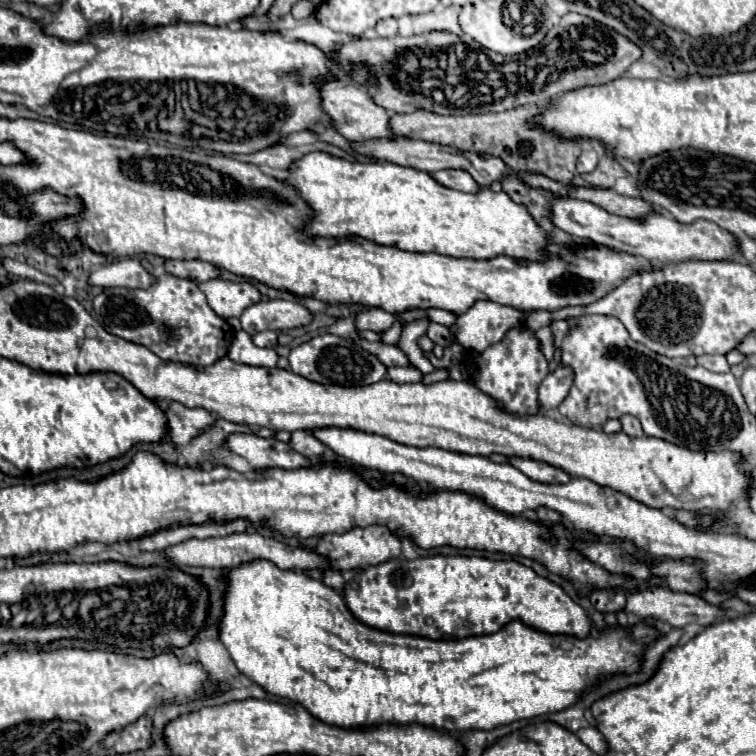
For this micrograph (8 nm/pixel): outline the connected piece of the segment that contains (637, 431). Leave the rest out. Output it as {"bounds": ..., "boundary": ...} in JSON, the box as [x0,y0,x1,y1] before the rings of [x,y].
{"bounds":[620,414,644,436],"boundary":[[[624,414],[620,418],[620,424],[622,424],[622,430],[628,434],[628,436],[644,436],[642,432],[642,426],[640,426],[640,420],[632,414]]]}

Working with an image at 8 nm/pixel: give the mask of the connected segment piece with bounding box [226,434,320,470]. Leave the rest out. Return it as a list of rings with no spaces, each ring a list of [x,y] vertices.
[[[232,434],[226,448],[242,458],[246,458],[254,468],[304,468],[304,464],[320,464],[320,460],[310,460],[292,452],[292,448],[276,438],[260,438],[256,434]]]

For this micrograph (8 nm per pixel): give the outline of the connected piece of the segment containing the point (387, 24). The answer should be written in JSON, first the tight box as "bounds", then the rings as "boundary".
{"bounds":[376,18,398,38],"boundary":[[[386,18],[386,20],[380,20],[380,22],[376,24],[376,32],[378,32],[378,36],[382,36],[382,38],[392,38],[392,36],[398,32],[396,26],[398,26],[398,22],[396,22],[394,18]]]}

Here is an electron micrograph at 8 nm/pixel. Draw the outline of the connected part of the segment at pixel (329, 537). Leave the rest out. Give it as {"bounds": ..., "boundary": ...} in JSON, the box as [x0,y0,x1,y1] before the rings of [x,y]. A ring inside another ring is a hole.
{"bounds":[316,526,402,570],"boundary":[[[366,526],[366,528],[352,528],[344,534],[326,534],[320,538],[316,552],[330,558],[330,564],[334,570],[352,570],[352,568],[368,568],[370,564],[382,564],[392,558],[400,556],[400,544],[402,538],[388,530],[386,526]]]}

